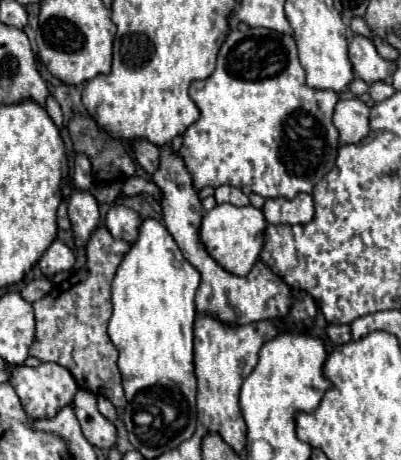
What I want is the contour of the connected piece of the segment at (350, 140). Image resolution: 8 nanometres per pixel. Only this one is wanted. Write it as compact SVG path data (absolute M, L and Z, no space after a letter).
M338 100L332 116L332 124L340 134L340 144L358 144L368 136L368 106L358 100Z

